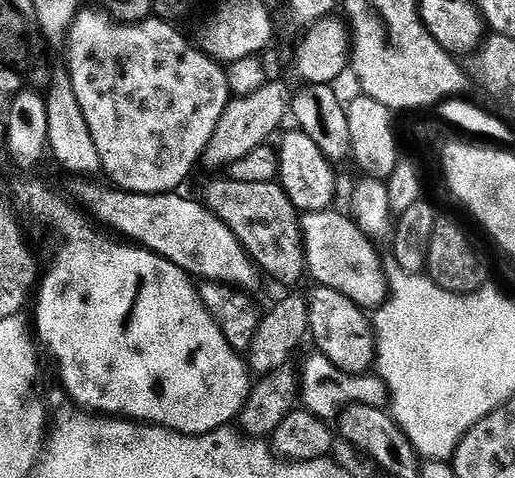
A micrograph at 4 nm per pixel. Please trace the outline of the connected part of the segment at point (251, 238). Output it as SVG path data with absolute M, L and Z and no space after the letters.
M277 181L264 184L243 182L214 182L210 186L208 205L225 226L240 240L250 258L263 275L275 278L292 288L296 282L307 277L306 249L302 246L300 212L288 200L284 188Z

